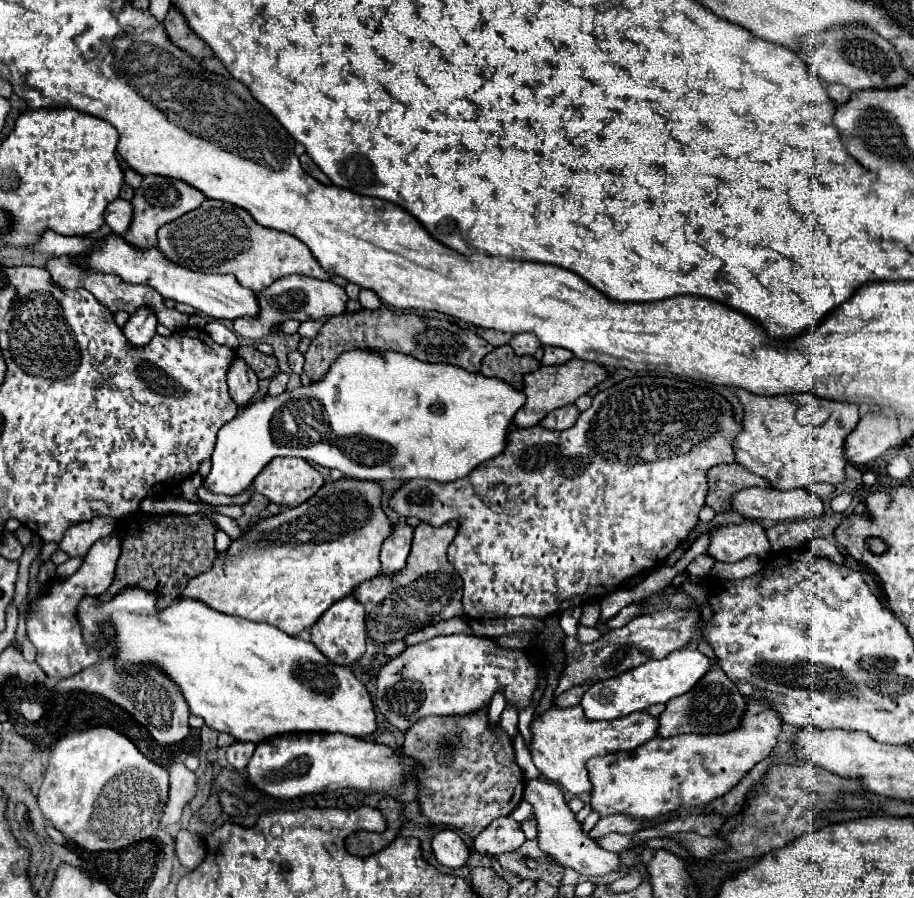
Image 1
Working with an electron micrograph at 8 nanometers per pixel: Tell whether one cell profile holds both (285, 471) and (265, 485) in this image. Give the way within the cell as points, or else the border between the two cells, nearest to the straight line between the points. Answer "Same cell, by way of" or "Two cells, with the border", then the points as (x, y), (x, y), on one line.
Same cell, by way of (276, 480)

